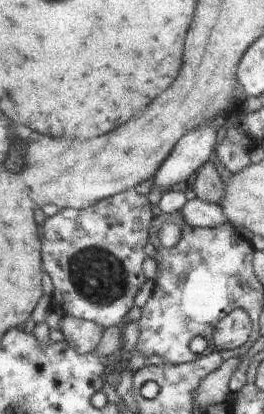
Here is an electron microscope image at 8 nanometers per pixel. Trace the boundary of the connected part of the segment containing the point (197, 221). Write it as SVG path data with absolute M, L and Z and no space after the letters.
M198 198L186 201L180 209L185 221L194 227L220 227L228 221L221 205L204 203Z

